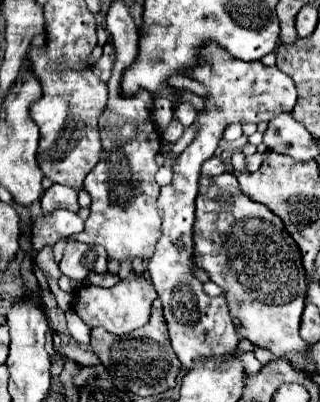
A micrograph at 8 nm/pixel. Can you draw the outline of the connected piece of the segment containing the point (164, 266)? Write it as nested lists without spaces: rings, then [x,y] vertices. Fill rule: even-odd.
[[[215,43],[203,45],[199,55],[203,55],[199,59],[201,65],[195,67],[195,71],[191,71],[189,75],[207,87],[209,97],[205,99],[205,113],[197,115],[197,121],[201,123],[199,133],[195,135],[193,143],[177,157],[177,163],[173,165],[173,181],[161,187],[157,205],[163,219],[163,237],[157,241],[155,255],[149,259],[147,267],[149,279],[163,303],[171,347],[185,369],[189,369],[199,359],[223,361],[237,349],[239,343],[239,333],[231,321],[225,297],[207,295],[203,291],[203,283],[195,277],[195,271],[199,267],[195,265],[193,257],[193,221],[201,165],[215,153],[223,129],[229,123],[269,121],[281,111],[291,111],[297,101],[293,79],[281,73],[277,67],[265,67],[261,61],[233,59]]]

